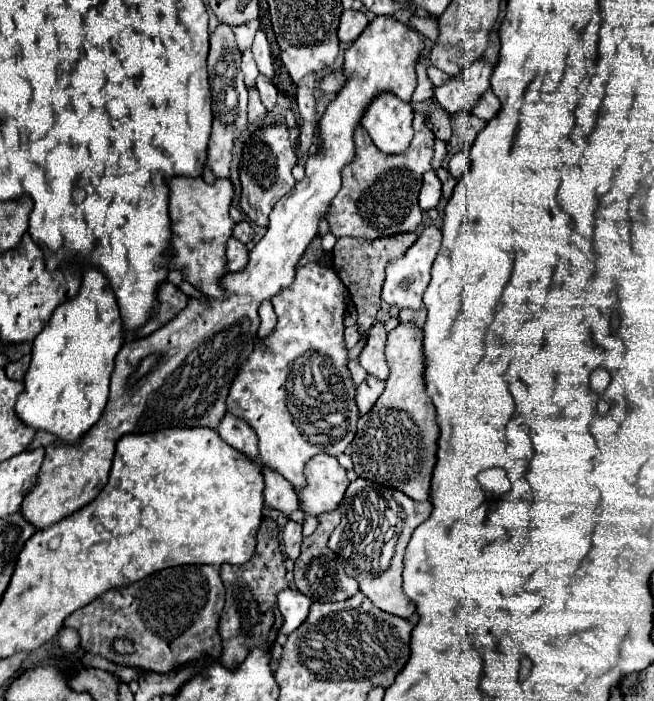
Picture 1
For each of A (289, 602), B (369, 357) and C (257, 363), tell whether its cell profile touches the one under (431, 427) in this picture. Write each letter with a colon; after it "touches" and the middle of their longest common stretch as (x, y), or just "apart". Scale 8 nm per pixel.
A: apart
B: touches (385, 356)
C: touches (355, 431)

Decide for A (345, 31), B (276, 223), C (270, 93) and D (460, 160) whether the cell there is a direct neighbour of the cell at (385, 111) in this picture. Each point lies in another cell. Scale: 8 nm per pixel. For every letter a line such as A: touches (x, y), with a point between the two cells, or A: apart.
A: apart
B: touches (378, 94)
C: apart
D: apart

